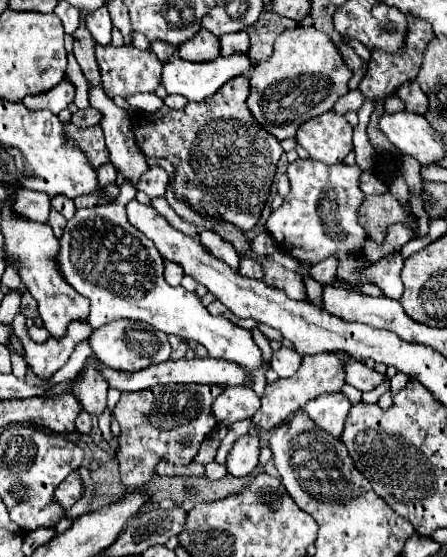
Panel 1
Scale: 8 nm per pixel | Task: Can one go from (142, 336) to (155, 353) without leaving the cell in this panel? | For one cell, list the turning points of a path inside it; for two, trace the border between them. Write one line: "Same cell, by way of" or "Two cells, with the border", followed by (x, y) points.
Same cell, by way of (149, 344)

